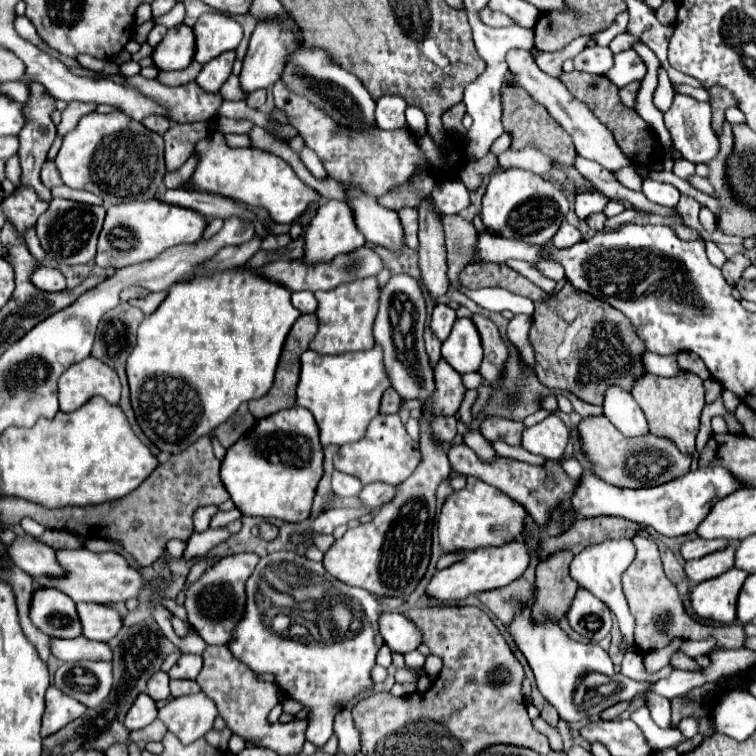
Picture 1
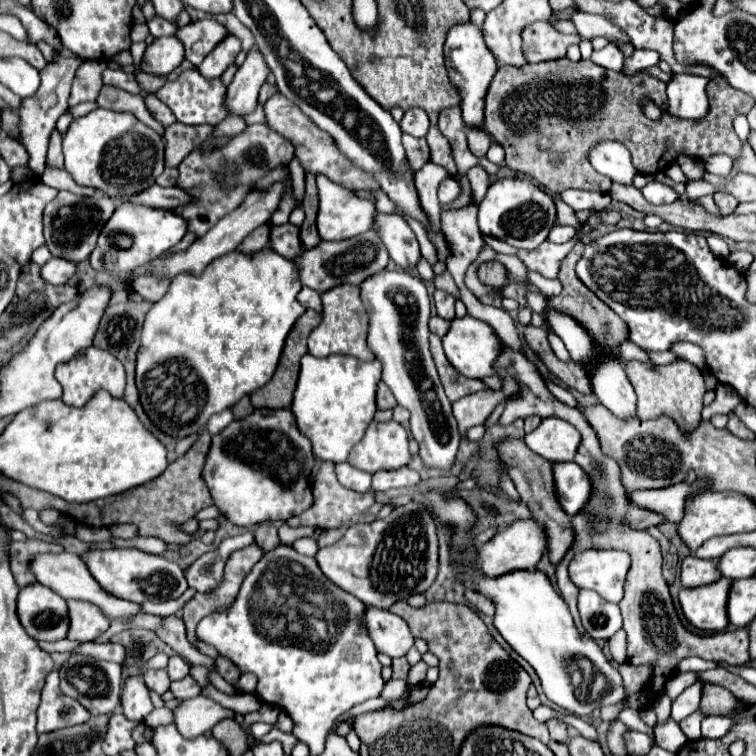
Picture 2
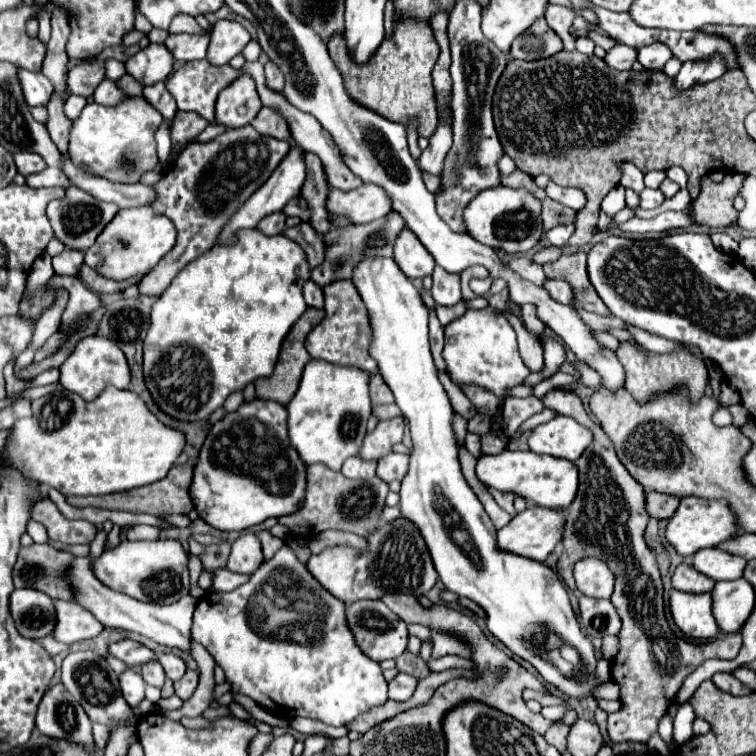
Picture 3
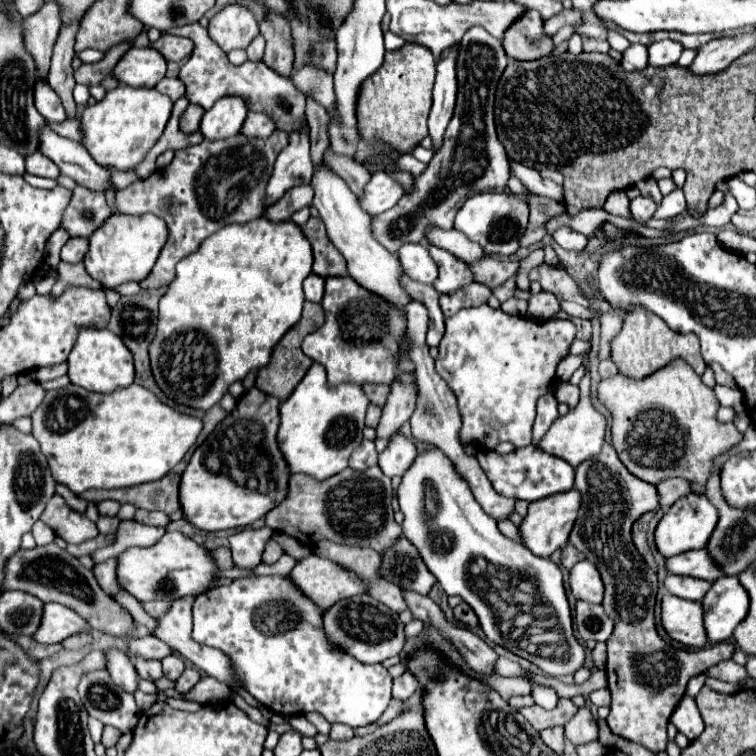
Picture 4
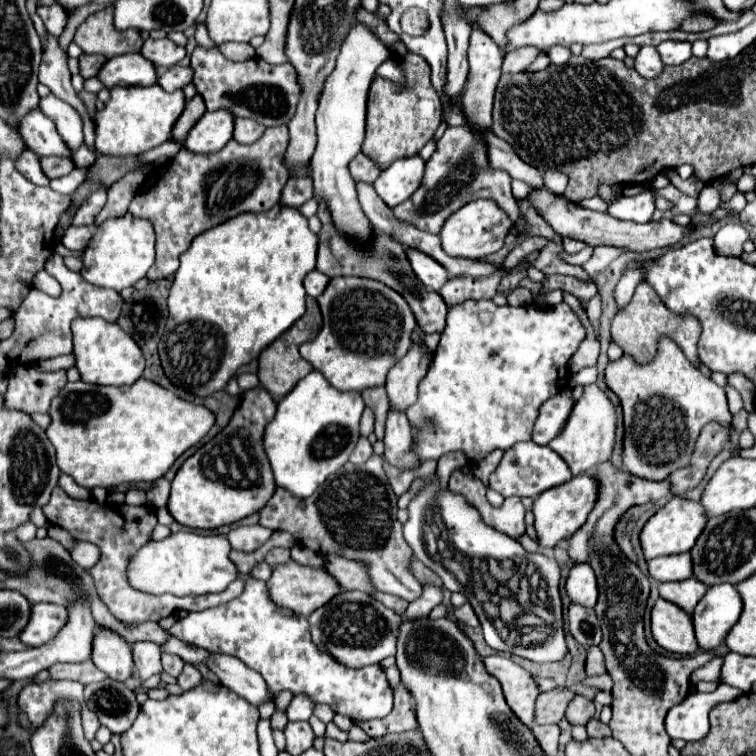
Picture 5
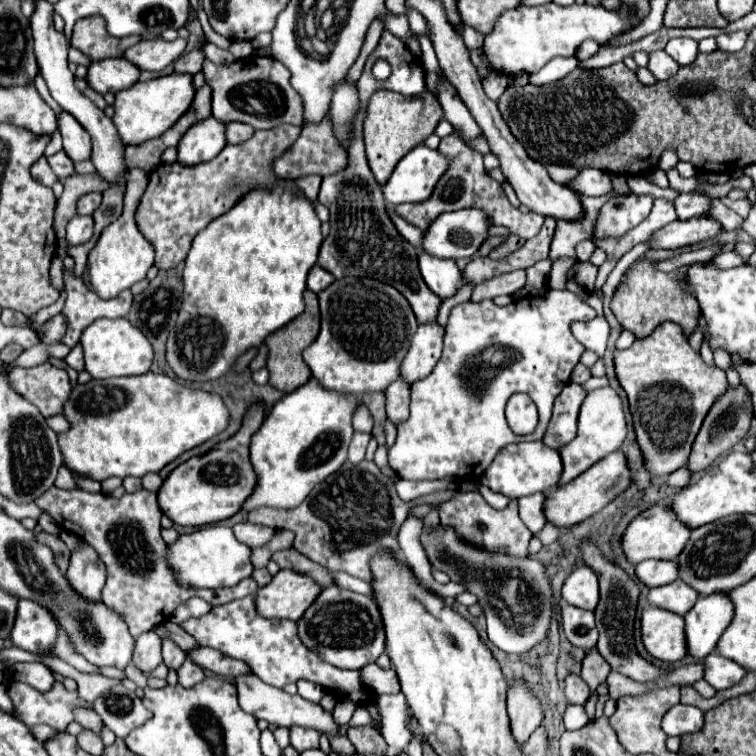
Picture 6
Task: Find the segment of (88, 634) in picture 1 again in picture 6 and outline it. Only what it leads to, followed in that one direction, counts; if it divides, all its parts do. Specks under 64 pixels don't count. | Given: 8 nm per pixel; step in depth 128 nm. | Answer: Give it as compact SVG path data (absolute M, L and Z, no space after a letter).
M20 600L16 608L16 620L12 628L14 646L26 652L44 652L44 648L52 648L56 644L58 626L46 608L32 600Z

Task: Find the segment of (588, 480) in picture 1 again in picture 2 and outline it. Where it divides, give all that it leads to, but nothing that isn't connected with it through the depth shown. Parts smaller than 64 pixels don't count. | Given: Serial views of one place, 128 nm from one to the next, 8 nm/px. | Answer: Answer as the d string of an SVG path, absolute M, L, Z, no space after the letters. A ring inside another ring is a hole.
M556 462L552 464L552 474L556 480L556 496L560 496L560 506L568 516L574 516L590 496L590 480L576 462ZM696 480L694 484L674 484L662 490L642 490L642 492L628 492L630 500L640 508L654 510L662 514L668 522L678 524L684 514L684 500L688 494L696 494L704 488L704 480Z

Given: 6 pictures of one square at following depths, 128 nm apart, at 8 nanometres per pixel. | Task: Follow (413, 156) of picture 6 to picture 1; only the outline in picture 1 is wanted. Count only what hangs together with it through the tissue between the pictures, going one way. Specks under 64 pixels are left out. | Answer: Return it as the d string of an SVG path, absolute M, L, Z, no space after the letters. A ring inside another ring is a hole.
M304 146L304 150L300 152L300 160L304 162L304 166L312 172L312 176L316 176L316 178L320 178L320 180L324 180L324 178L328 178L328 174L326 174L326 170L324 170L324 166L320 164L320 160L318 160L318 156L310 150L310 148L306 148ZM324 200L318 206L318 212L314 216L314 220L310 222L308 230L306 230L306 254L304 254L304 262L314 264L314 262L328 262L338 254L344 252L352 252L354 248L362 246L366 240L362 236L362 232L356 228L356 222L352 220L352 206L348 202L340 202L340 200Z

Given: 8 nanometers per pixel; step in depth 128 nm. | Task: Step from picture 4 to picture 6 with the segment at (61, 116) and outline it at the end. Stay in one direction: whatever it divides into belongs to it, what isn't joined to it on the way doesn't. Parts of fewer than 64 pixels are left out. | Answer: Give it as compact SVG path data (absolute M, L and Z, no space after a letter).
M68 112L60 114L58 120L58 128L64 140L64 152L74 160L74 162L82 162L82 160L90 160L92 156L92 142L88 132L78 124L78 120L74 116L70 116Z

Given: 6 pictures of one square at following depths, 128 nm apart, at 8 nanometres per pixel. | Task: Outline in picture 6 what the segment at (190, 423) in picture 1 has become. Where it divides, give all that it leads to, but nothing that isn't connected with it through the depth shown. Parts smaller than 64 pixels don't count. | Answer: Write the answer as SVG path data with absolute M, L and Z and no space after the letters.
M276 180L270 188L254 188L236 202L228 214L212 220L192 242L184 266L184 300L176 328L166 342L166 358L184 380L216 380L234 360L304 312L302 292L306 276L318 260L322 234L314 202L296 188L294 180Z

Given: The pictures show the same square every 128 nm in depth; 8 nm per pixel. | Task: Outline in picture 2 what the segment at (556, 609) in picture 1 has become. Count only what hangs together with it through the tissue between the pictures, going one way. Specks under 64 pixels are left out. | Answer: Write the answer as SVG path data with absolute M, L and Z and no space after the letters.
M506 440L498 444L498 450L504 458L504 462L510 466L510 478L514 480L522 502L528 506L530 514L544 526L546 536L548 536L548 552L550 560L556 564L562 560L562 556L568 552L568 548L574 542L574 530L570 524L570 516L560 508L556 494L554 494L554 484L552 484L552 466L548 460L542 456L534 454L532 450L526 448L524 440Z

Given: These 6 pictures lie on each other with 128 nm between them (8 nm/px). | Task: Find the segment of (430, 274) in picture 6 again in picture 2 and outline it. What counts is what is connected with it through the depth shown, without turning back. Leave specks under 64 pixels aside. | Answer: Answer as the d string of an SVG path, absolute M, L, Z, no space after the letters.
M378 214L374 226L378 228L380 238L384 240L396 266L400 266L402 270L414 270L422 254L420 244L408 222L402 220L402 216L398 214Z

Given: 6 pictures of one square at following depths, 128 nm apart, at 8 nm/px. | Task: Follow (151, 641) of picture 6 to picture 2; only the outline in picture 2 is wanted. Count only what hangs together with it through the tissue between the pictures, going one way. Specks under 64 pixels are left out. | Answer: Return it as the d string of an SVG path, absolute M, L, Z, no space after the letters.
M148 670L144 674L144 682L146 682L146 686L150 690L154 690L158 694L164 694L168 690L168 686L170 686L170 678L168 678L166 670Z

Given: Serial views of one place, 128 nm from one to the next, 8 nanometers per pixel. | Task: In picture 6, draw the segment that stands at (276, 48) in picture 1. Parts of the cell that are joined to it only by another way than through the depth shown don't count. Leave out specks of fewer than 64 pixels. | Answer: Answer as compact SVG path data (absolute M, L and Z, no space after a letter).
M214 116L194 124L178 144L178 164L196 166L208 162L220 154L226 146L224 138L224 122Z

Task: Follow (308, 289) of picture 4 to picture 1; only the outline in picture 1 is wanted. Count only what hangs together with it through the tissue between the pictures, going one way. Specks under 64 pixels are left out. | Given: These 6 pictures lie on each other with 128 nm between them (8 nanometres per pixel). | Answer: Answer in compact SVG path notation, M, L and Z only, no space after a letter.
M294 292L292 294L292 304L302 312L302 314L308 314L308 312L316 312L318 310L318 300L312 292Z

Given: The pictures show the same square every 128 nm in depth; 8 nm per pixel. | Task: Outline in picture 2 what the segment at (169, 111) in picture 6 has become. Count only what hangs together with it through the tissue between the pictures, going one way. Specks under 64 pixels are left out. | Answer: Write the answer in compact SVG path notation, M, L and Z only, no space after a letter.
M96 108L82 118L76 118L64 134L64 168L72 174L72 178L82 186L92 186L102 190L106 196L114 198L120 194L136 194L154 184L154 180L164 170L164 140L156 136L152 128L142 124L130 112L114 112Z

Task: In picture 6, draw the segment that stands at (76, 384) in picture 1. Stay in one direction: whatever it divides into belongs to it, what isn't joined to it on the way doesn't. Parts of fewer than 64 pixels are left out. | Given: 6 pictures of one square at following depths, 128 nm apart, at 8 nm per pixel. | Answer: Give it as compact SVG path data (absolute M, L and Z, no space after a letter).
M100 318L92 322L80 338L84 346L84 362L86 362L86 372L90 372L92 378L112 378L112 376L134 376L134 374L144 374L152 366L152 344L148 338L138 330L128 324L128 318Z

